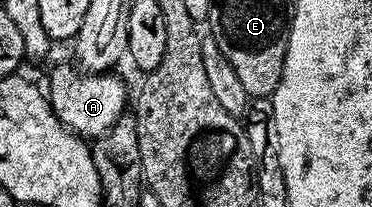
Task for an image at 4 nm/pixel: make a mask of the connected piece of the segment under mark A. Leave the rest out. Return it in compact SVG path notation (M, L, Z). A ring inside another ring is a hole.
M57 65L47 91L55 114L71 131L85 139L101 138L125 113L127 89L113 73L84 73L80 68Z

